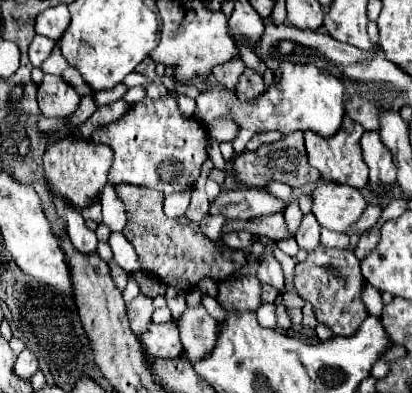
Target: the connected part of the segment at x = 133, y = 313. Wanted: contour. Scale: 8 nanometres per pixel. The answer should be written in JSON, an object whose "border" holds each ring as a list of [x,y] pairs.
{"border":[[[139,294],[133,302],[127,304],[129,324],[131,324],[131,330],[137,338],[147,330],[147,324],[151,324],[151,314],[153,314],[151,298],[147,298],[143,294]]]}

